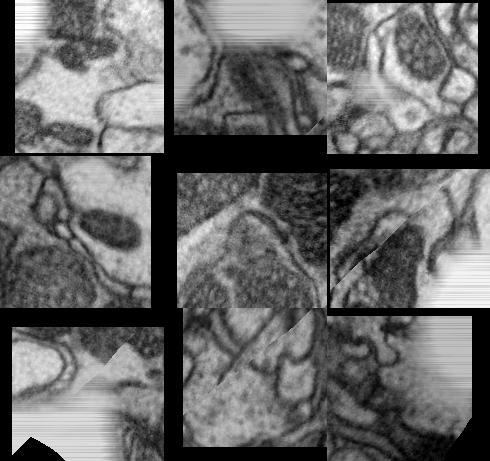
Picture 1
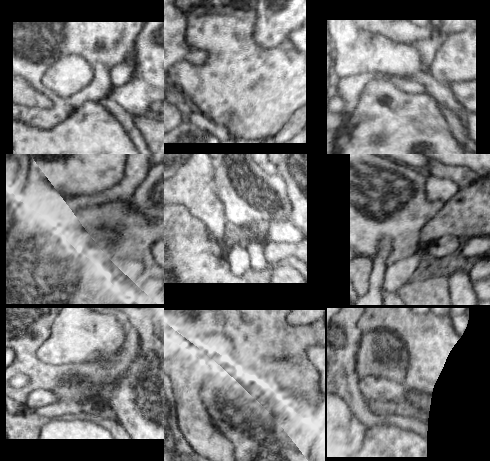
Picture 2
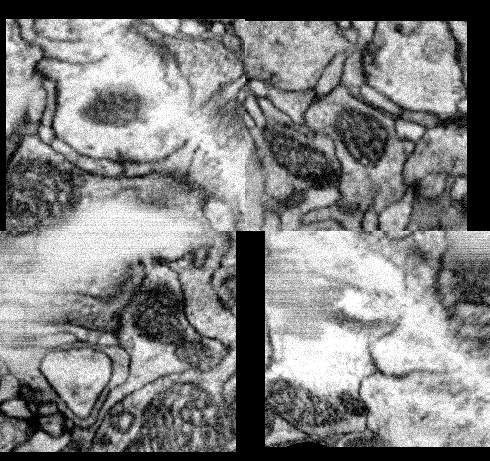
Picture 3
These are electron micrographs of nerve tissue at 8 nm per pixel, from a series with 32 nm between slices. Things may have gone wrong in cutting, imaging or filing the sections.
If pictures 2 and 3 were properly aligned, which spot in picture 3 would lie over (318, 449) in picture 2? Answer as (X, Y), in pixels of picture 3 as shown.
(369, 351)

